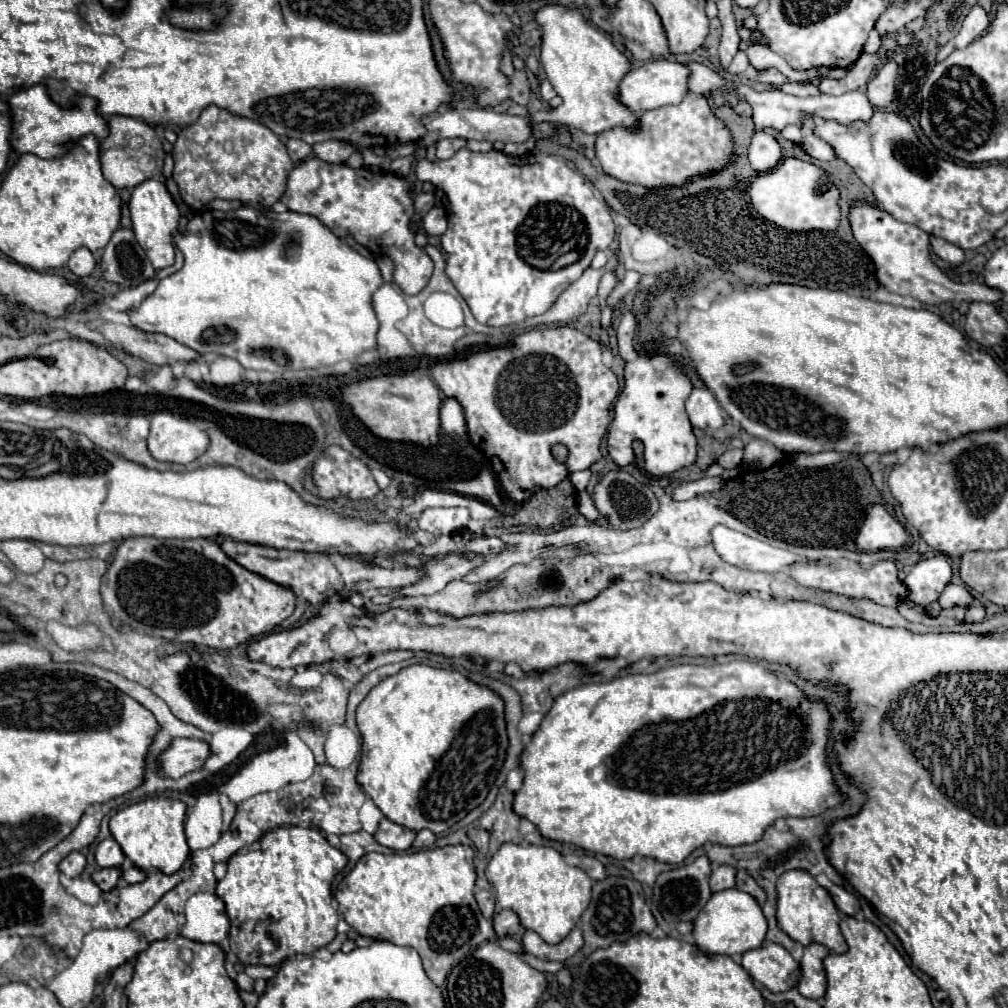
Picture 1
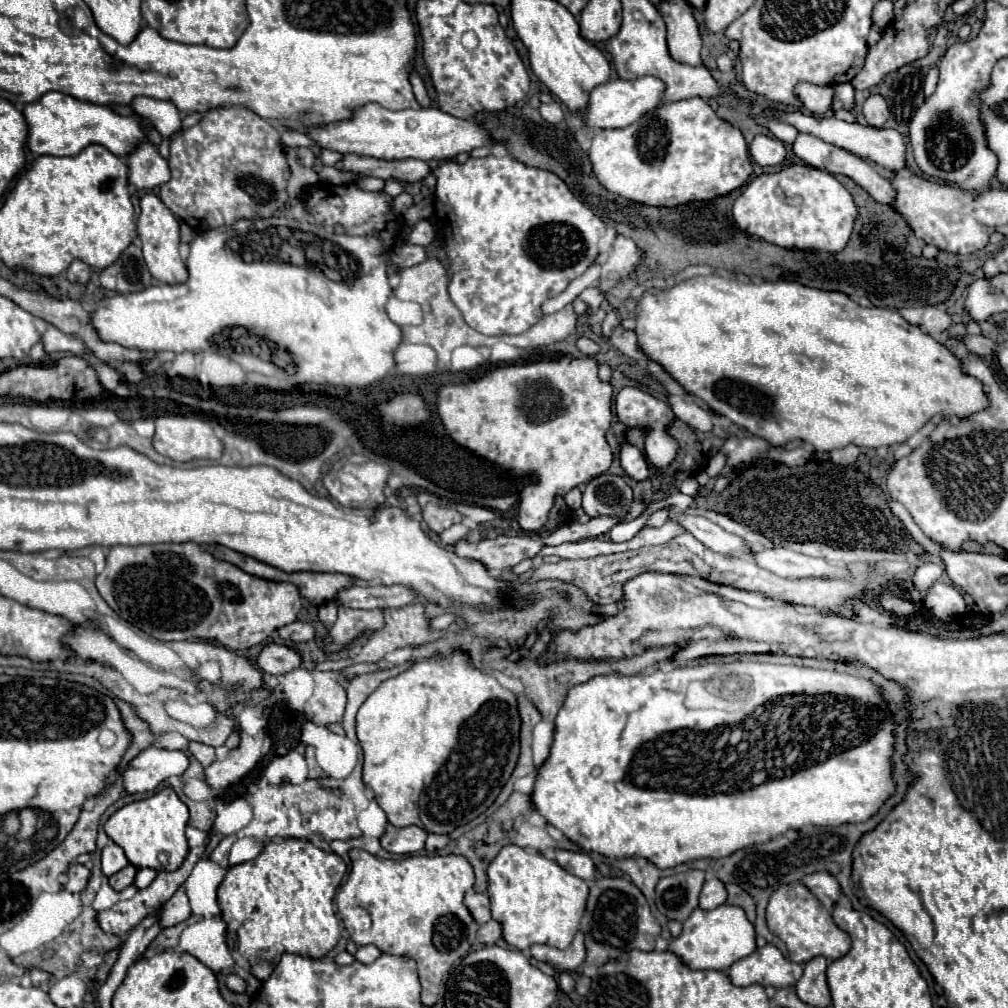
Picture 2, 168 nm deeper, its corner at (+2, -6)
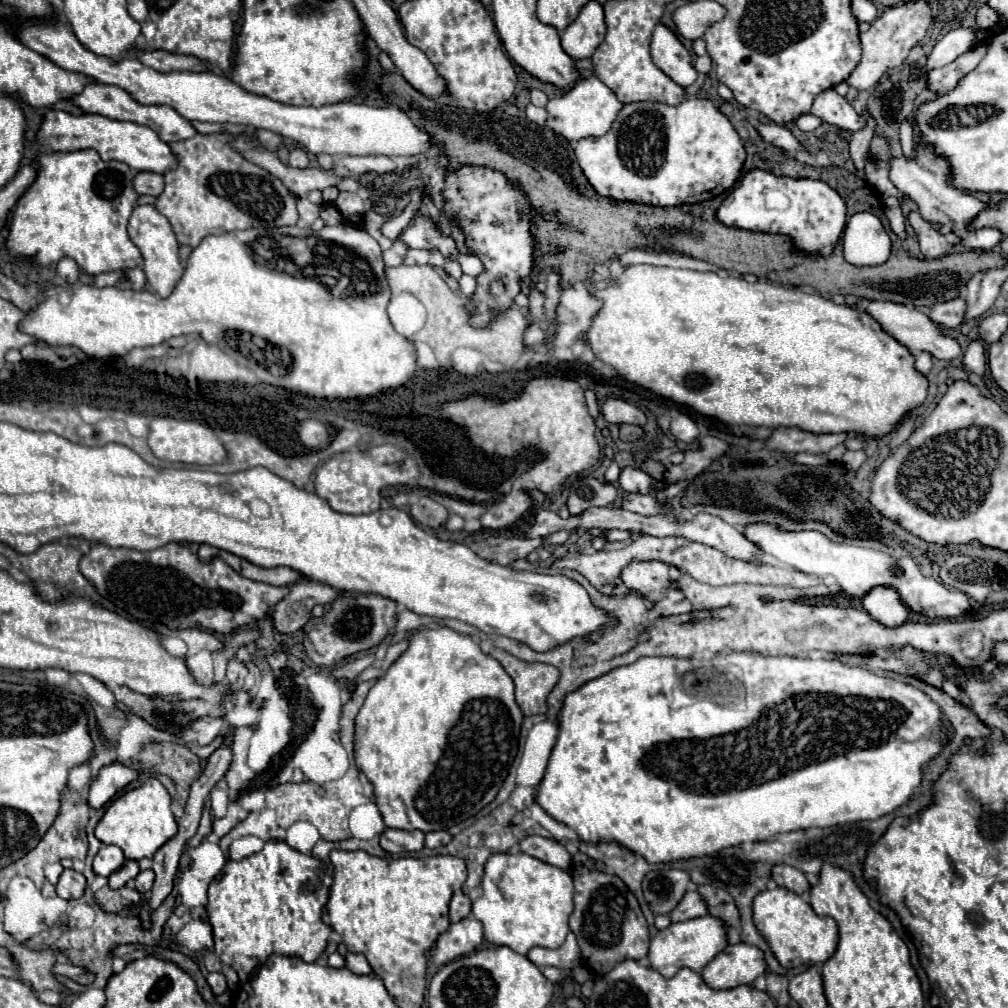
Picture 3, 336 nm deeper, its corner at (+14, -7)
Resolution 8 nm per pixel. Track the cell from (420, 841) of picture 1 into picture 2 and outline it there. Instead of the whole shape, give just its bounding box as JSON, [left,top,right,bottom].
[426,835,448,853]

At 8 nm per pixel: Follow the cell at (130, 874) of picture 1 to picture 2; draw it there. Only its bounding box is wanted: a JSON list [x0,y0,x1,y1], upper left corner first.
[134,869,156,889]

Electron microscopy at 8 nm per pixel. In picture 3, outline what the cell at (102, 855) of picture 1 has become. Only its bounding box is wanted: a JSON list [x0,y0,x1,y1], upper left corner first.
[94,846,126,876]

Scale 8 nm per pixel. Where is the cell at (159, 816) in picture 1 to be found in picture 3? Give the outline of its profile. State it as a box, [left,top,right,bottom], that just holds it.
[96,778,176,860]

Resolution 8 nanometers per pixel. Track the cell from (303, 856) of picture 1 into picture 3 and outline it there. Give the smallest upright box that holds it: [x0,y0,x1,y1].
[208,842,332,982]

